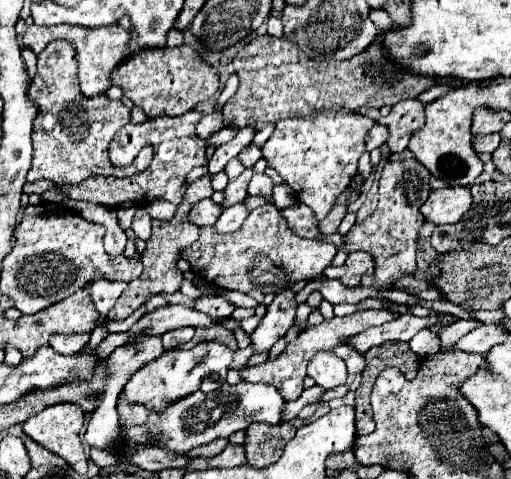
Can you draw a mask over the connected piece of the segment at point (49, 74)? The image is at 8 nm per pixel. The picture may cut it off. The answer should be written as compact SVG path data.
M55 40L51 42L39 56L37 56L37 74L31 80L29 86L29 96L37 104L39 114L33 122L33 164L31 172L27 174L27 182L37 182L41 178L53 180L55 184L79 184L91 174L103 174L103 176L117 176L117 178L129 178L135 176L137 172L145 170L151 164L153 158L153 148L145 146L139 156L133 160L131 166L127 168L117 168L109 160L109 144L111 138L129 122L129 110L121 104L121 100L109 100L105 94L97 94L93 98L85 98L79 90L77 82L77 58L75 58L75 48L65 42L65 40Z

